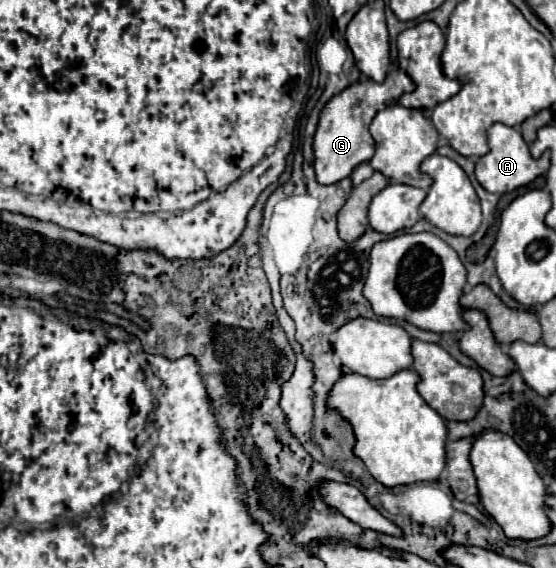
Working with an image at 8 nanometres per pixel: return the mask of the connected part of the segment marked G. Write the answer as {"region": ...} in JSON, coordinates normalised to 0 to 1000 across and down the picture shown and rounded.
{"region":[[[703,125],[689,146],[664,143],[642,143],[606,164],[577,195],[574,224],[563,245],[563,266],[567,266],[567,305],[570,319],[581,326],[606,322],[631,308],[631,301],[671,276],[674,252],[664,234],[664,220],[671,206],[696,185],[710,185],[725,164],[736,164],[746,157],[746,146],[732,136],[728,125]]]}

